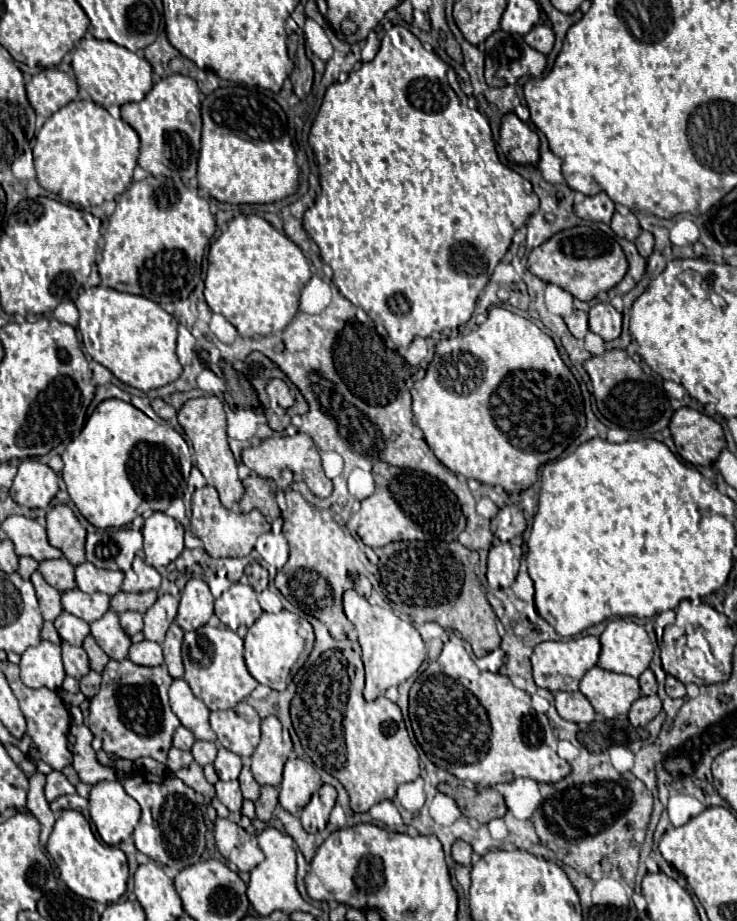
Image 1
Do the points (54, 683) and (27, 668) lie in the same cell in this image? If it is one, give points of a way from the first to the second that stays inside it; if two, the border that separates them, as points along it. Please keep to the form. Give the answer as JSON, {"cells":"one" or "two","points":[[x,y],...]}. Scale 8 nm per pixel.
{"cells":"one","points":[[42,670]]}

